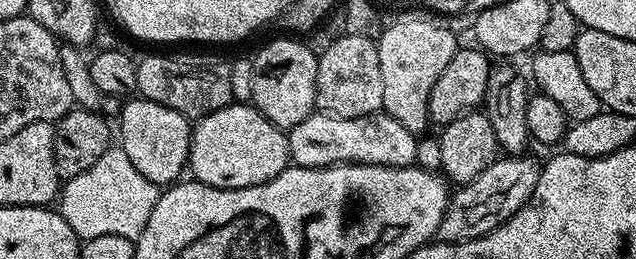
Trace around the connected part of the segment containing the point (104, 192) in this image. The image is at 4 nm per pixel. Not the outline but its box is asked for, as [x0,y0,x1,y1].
[59,145,158,241]

